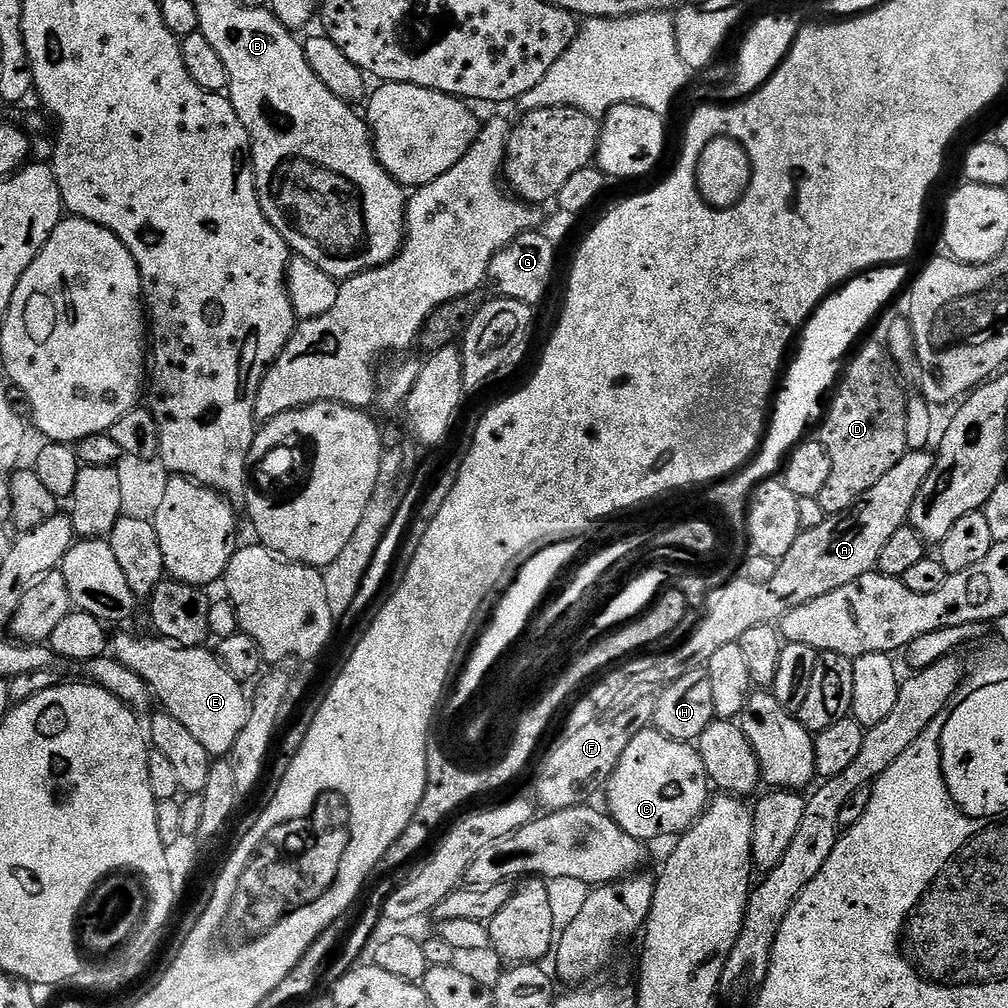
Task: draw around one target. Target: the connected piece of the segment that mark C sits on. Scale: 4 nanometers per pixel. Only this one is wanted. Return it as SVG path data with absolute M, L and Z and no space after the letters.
M654 726L643 728L634 738L630 738L630 746L622 754L618 766L609 776L606 785L608 791L607 811L616 825L626 834L641 842L656 840L659 836L679 837L708 807L710 799L710 781L706 774L706 766L702 766L699 751L691 743L666 738Z

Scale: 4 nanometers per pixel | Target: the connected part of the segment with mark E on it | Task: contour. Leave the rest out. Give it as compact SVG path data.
M113 635L110 640L111 655L146 681L149 693L155 699L156 696L160 699L159 707L178 718L178 722L182 722L182 726L186 726L186 730L190 730L190 734L194 734L194 738L198 738L198 742L206 746L213 758L227 757L234 742L238 742L238 734L242 734L242 726L246 726L248 721L250 700L247 695L244 697L245 685L236 680L230 670L224 668L215 651L207 652L207 647L181 648L163 638L151 639L135 640L132 636Z

